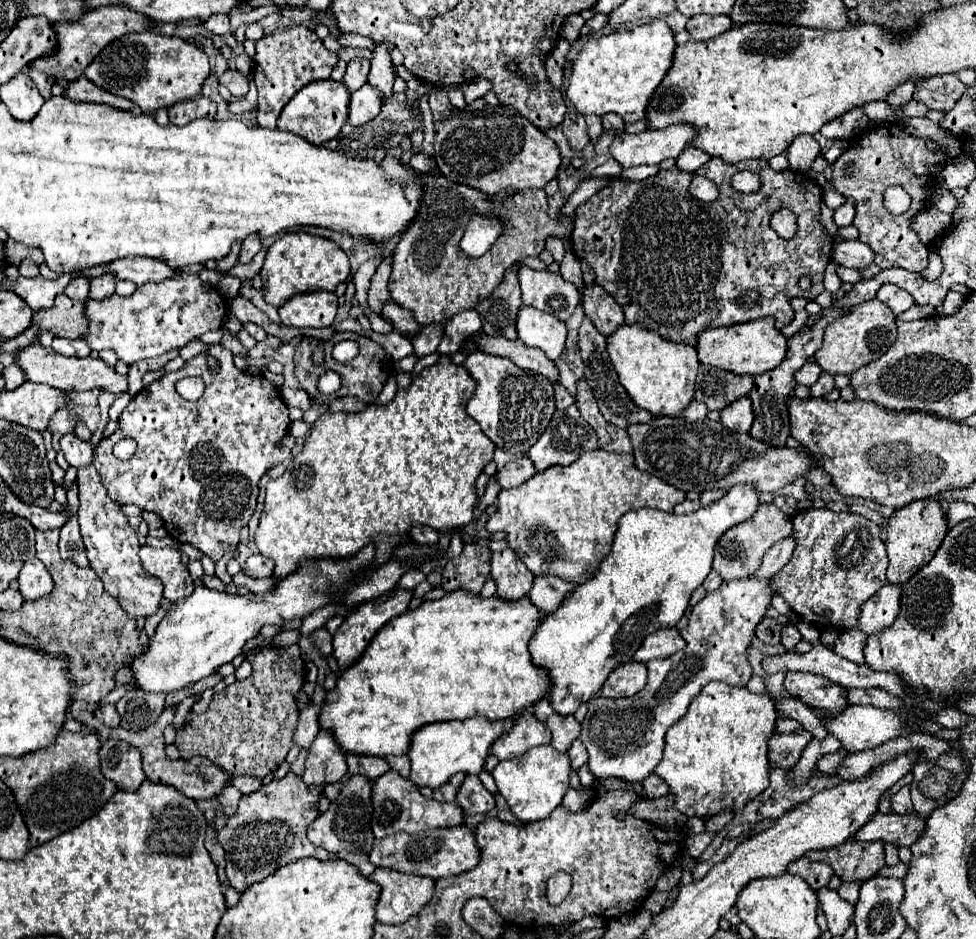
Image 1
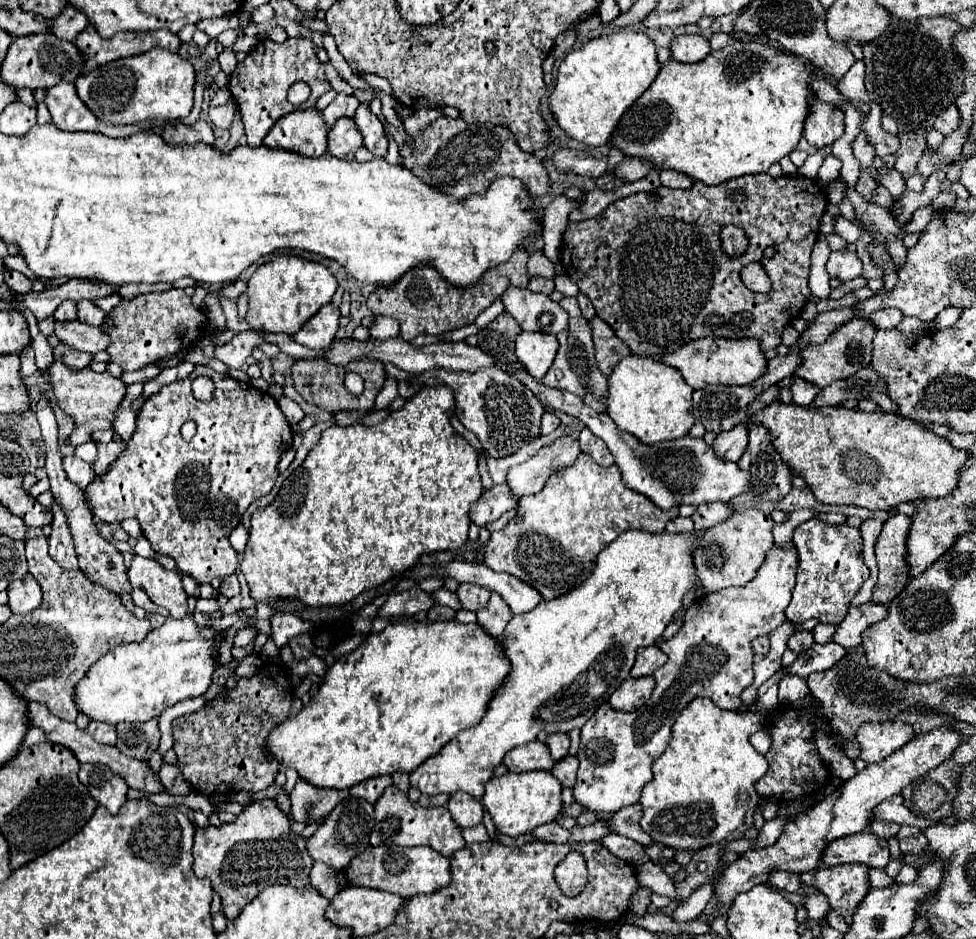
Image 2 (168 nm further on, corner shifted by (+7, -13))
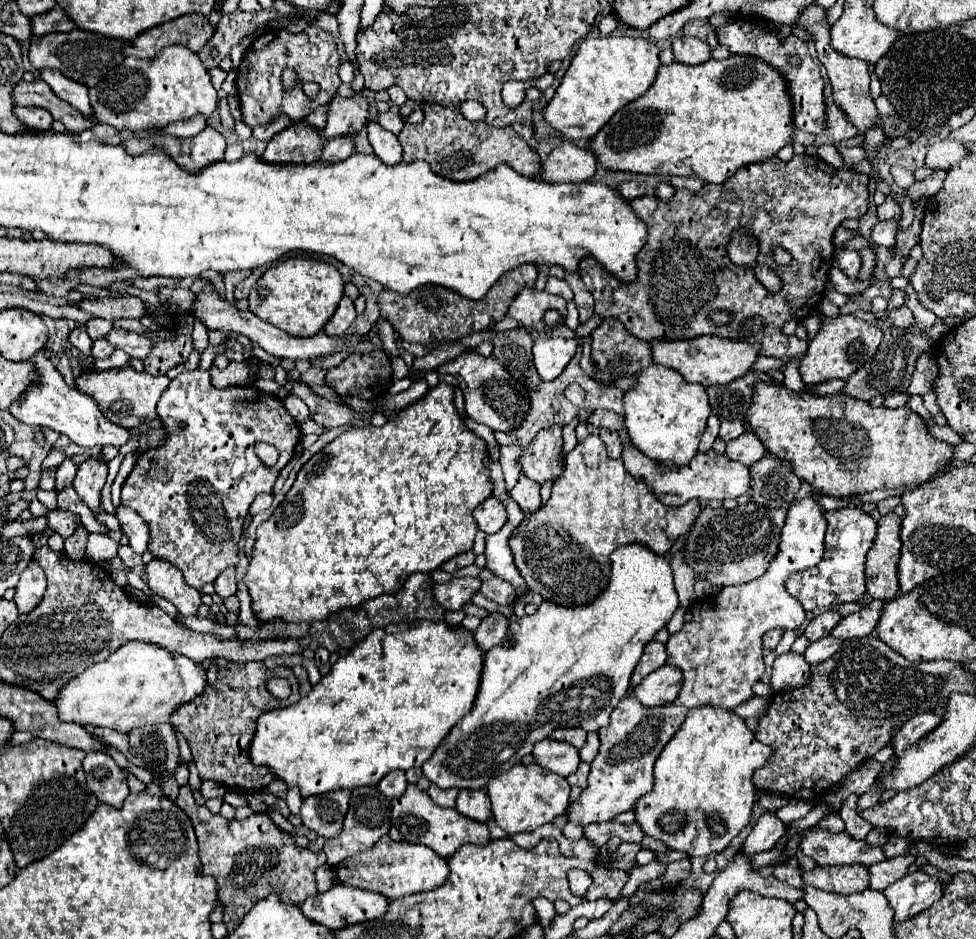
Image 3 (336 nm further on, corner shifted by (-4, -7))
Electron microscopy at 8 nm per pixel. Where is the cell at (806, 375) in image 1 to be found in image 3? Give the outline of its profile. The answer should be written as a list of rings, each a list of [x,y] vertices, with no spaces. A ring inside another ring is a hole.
[[[827,380],[823,384],[817,384],[817,386],[811,386],[811,392],[819,394],[819,396],[825,396],[825,394],[837,394],[843,390],[843,384],[845,380]]]

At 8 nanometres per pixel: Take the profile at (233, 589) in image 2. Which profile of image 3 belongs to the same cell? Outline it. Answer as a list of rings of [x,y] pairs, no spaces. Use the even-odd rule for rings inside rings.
[[[231,566],[231,568],[227,568],[225,572],[219,574],[219,580],[215,580],[215,594],[225,600],[225,598],[235,594],[235,588],[237,588],[237,584],[235,584],[235,568]]]

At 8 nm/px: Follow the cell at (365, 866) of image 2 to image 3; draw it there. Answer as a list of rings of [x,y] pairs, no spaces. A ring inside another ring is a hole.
[[[383,836],[373,848],[353,854],[339,862],[337,866],[337,880],[341,884],[349,884],[355,888],[363,888],[369,892],[379,892],[389,900],[427,892],[439,888],[449,876],[447,860],[437,856],[431,848],[421,844],[407,844],[407,842],[393,842],[389,836]]]

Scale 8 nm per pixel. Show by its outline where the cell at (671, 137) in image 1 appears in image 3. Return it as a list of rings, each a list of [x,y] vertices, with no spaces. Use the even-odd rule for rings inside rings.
[[[561,144],[553,148],[547,160],[541,164],[539,176],[545,182],[559,184],[559,182],[585,182],[593,178],[597,168],[597,160],[593,152],[585,148],[577,148],[575,144]]]

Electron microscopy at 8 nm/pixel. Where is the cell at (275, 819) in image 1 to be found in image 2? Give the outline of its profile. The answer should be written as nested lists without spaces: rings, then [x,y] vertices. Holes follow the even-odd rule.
[[[260,800],[248,804],[236,820],[220,828],[196,828],[194,836],[194,864],[192,870],[198,878],[208,878],[212,888],[222,898],[222,910],[228,920],[234,920],[240,910],[260,890],[272,884],[288,884],[304,888],[310,884],[310,870],[314,860],[306,848],[298,848],[298,834],[290,830],[290,818],[278,808],[276,800]]]

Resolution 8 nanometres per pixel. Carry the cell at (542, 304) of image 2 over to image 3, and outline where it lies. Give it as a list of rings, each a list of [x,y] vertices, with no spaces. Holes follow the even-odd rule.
[[[525,288],[511,302],[507,316],[515,318],[521,324],[531,326],[535,330],[549,332],[557,326],[563,326],[565,316],[567,316],[567,302],[561,296],[553,296],[549,292],[537,292],[537,290]],[[549,310],[555,310],[559,314],[557,322],[551,326],[545,322],[545,312],[549,312]]]

